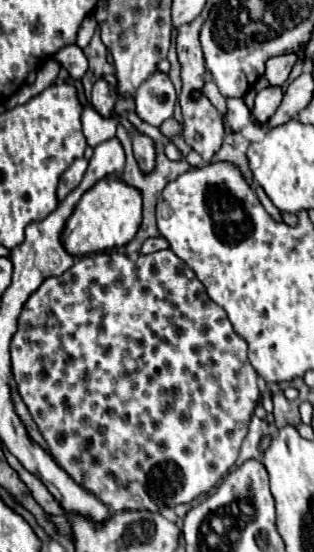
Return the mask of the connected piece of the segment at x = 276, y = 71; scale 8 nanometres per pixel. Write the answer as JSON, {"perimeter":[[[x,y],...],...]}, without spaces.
{"perimeter":[[[293,52],[271,56],[267,60],[267,68],[265,68],[265,78],[269,80],[269,84],[283,86],[287,82],[287,78],[289,78],[289,72],[291,72],[295,60],[297,60],[297,56]]]}

